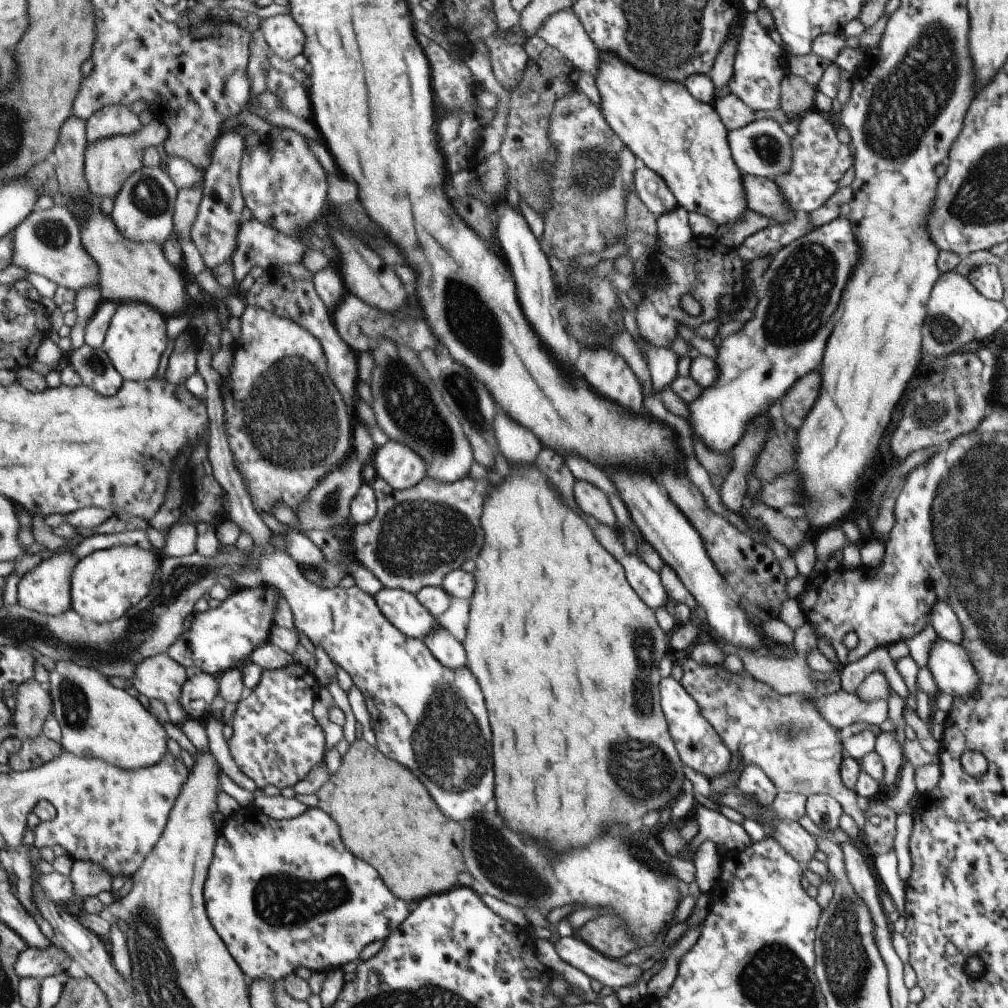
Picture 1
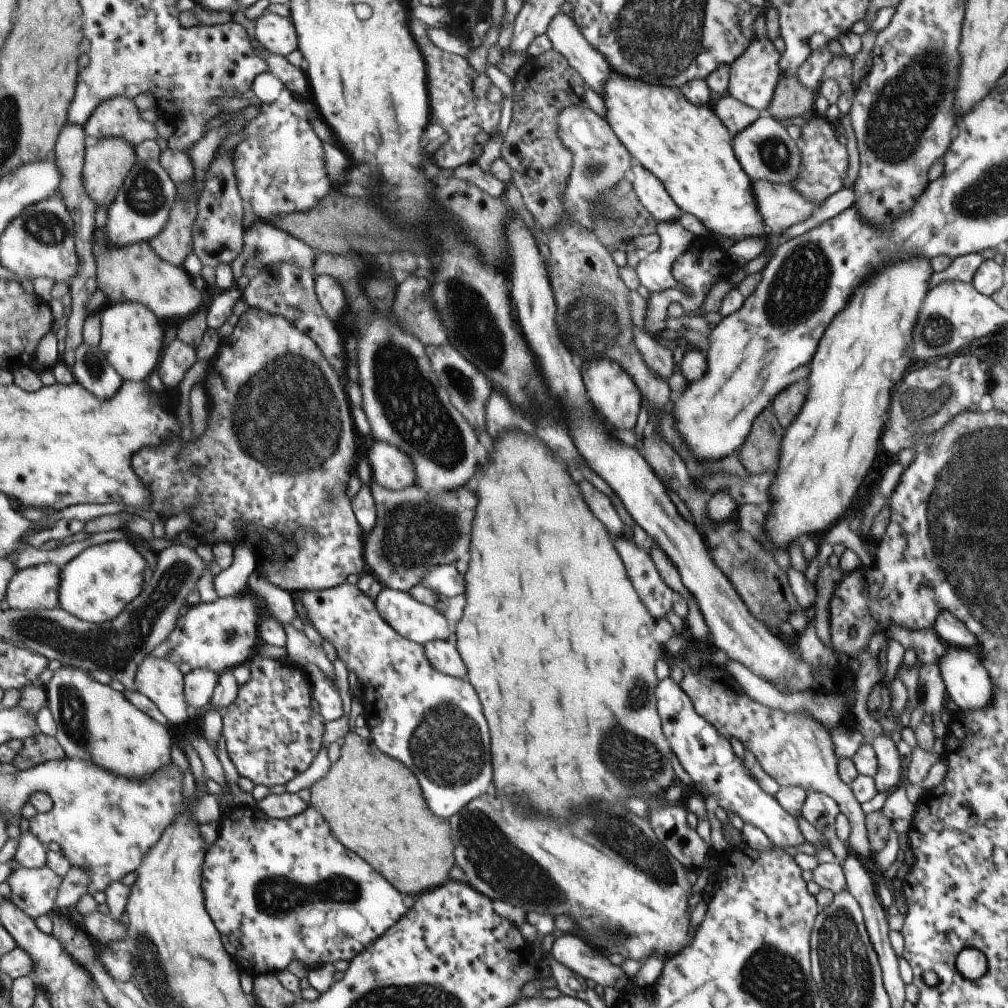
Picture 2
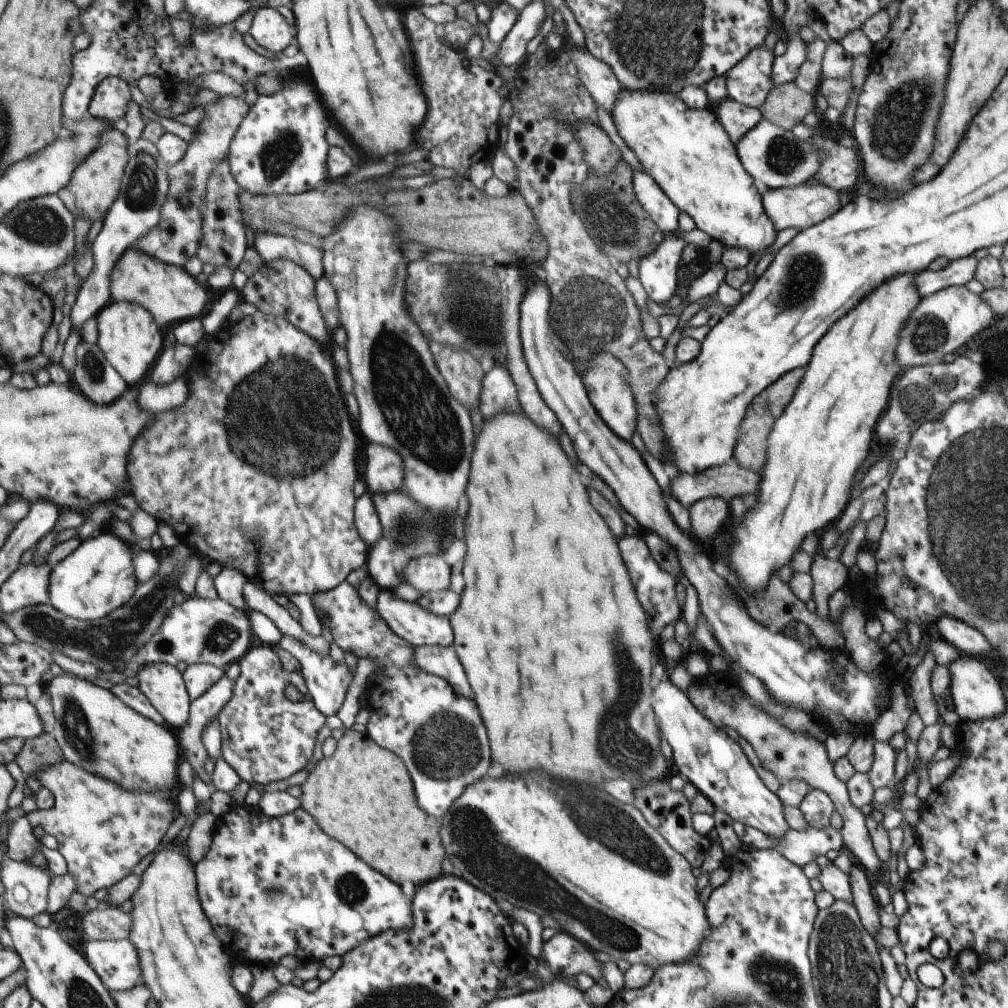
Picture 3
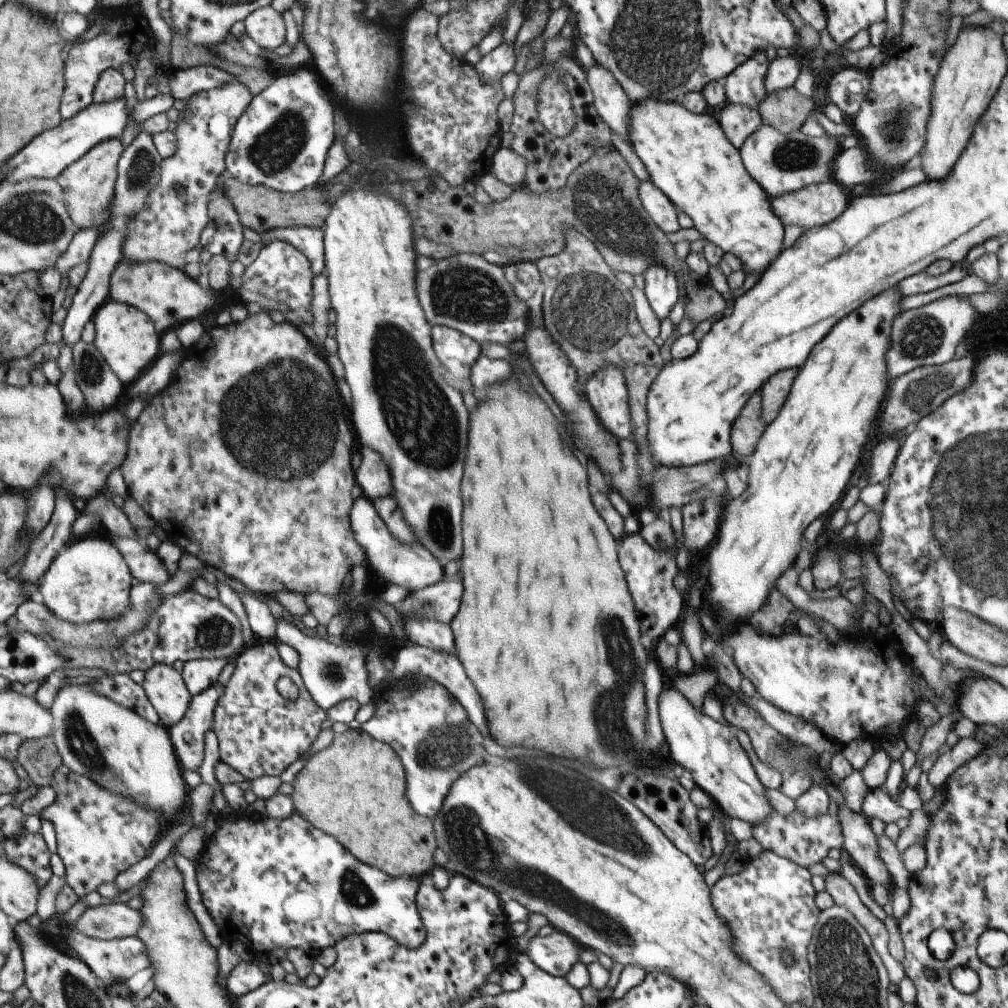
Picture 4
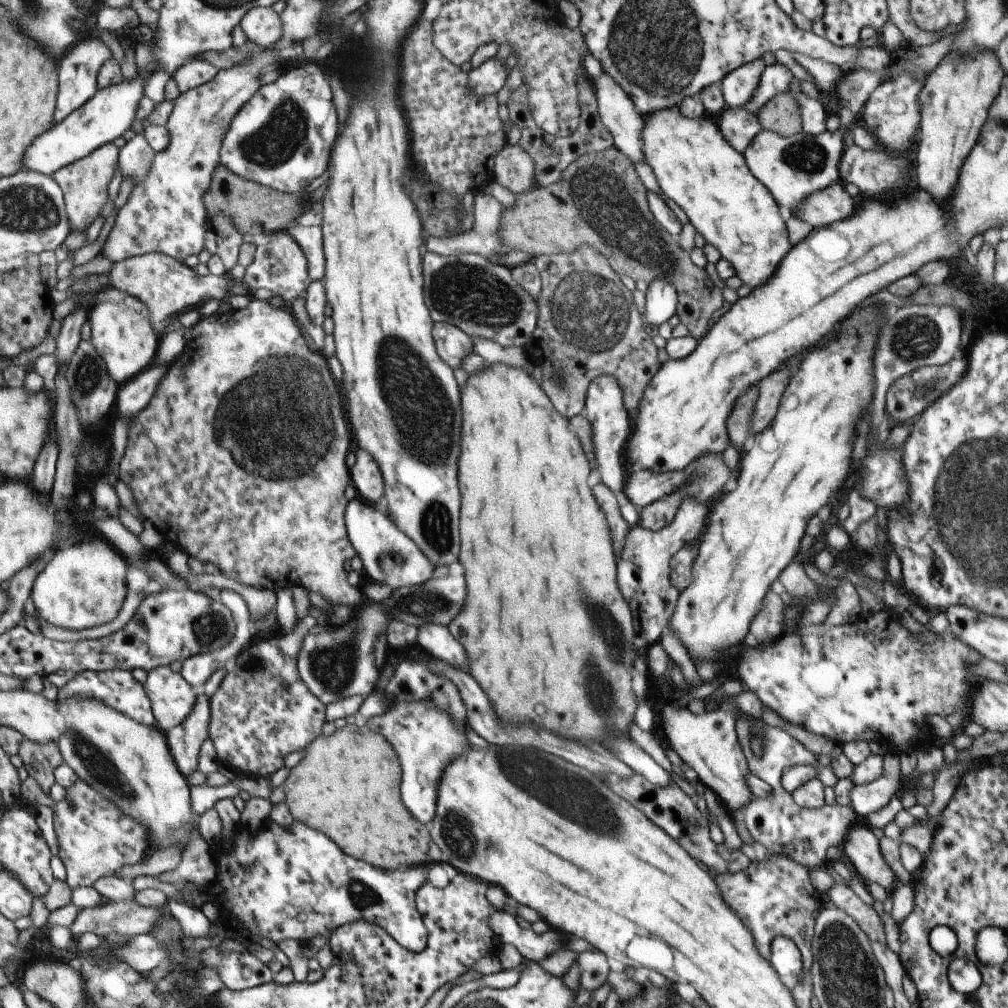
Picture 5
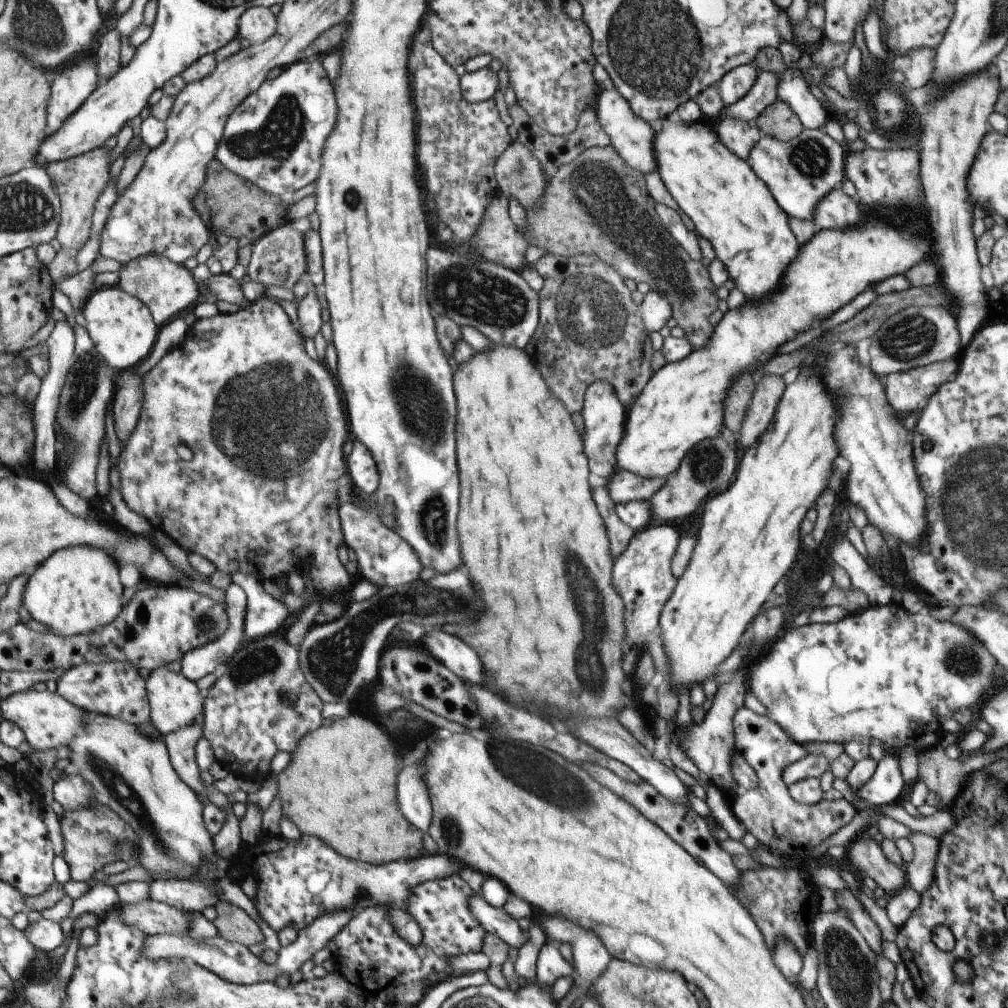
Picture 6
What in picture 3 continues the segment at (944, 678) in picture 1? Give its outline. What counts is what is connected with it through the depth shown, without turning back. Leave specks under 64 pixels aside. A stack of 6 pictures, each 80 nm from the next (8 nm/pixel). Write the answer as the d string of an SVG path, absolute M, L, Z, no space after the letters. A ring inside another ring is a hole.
M959 654L947 668L950 679L946 696L950 708L958 714L960 720L986 719L993 715L1000 715L1006 709L1000 684L995 680L994 674L988 669L989 664L985 661Z

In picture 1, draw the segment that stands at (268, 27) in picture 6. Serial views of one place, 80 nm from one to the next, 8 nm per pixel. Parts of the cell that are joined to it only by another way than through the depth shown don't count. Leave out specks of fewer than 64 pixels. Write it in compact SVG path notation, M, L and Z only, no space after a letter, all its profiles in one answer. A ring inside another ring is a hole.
M275 15L262 20L259 34L267 41L271 56L297 68L295 60L305 54L305 36L291 16Z

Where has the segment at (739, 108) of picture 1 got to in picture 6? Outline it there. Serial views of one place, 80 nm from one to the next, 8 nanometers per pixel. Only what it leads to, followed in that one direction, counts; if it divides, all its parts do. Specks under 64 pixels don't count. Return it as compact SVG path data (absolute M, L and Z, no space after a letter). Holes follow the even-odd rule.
M722 115L716 135L721 144L725 145L725 148L745 161L748 152L757 142L761 132L754 120L745 122Z

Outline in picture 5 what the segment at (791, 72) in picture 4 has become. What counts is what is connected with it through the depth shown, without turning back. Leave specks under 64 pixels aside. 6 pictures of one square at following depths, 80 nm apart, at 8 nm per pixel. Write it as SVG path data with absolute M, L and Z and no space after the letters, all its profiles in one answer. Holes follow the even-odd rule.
M780 63L766 65L761 73L758 87L743 108L756 114L759 107L763 106L770 98L773 98L775 94L787 91L793 78L789 69Z

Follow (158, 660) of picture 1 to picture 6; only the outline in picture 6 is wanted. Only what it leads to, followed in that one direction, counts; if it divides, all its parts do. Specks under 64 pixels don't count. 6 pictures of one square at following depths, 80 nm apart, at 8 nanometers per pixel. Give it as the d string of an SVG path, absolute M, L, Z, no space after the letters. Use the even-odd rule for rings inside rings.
M157 668L146 680L150 704L152 706L152 724L163 736L199 722L204 716L204 704L201 690L195 681L189 680L182 672L171 672L169 668Z

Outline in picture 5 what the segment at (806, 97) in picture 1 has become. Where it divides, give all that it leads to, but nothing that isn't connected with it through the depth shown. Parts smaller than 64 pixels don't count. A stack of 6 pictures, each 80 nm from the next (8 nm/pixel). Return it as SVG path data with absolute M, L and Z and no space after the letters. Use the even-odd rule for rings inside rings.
M789 91L775 94L756 112L762 130L788 137L802 130L798 102Z

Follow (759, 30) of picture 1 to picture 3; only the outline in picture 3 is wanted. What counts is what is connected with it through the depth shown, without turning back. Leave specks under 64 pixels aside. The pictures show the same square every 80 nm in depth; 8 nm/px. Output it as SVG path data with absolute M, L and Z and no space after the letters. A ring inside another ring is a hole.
M764 44L752 48L726 74L727 97L758 109L772 87L773 51Z

